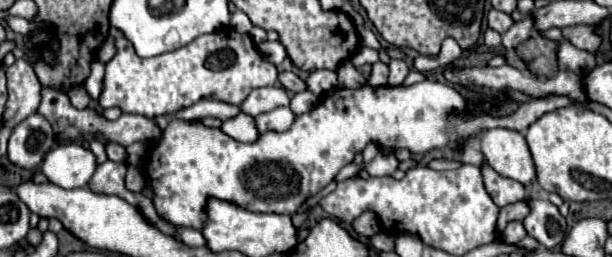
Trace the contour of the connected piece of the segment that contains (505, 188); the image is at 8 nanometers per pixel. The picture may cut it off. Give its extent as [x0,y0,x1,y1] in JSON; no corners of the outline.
[481,163,525,207]

